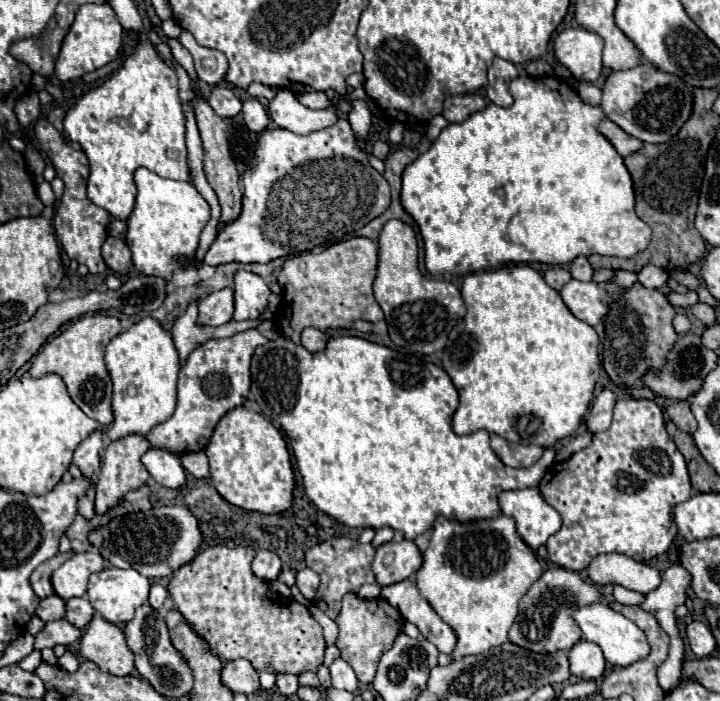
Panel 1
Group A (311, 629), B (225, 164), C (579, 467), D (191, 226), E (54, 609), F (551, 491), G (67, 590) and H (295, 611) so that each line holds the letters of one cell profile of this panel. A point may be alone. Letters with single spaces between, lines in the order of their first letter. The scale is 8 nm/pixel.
A H
B
C F
D
E
G

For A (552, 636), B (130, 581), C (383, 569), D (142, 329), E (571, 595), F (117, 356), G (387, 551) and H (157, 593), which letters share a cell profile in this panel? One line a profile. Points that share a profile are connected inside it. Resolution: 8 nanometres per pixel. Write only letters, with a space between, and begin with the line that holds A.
A E
B
C G
D F
H

